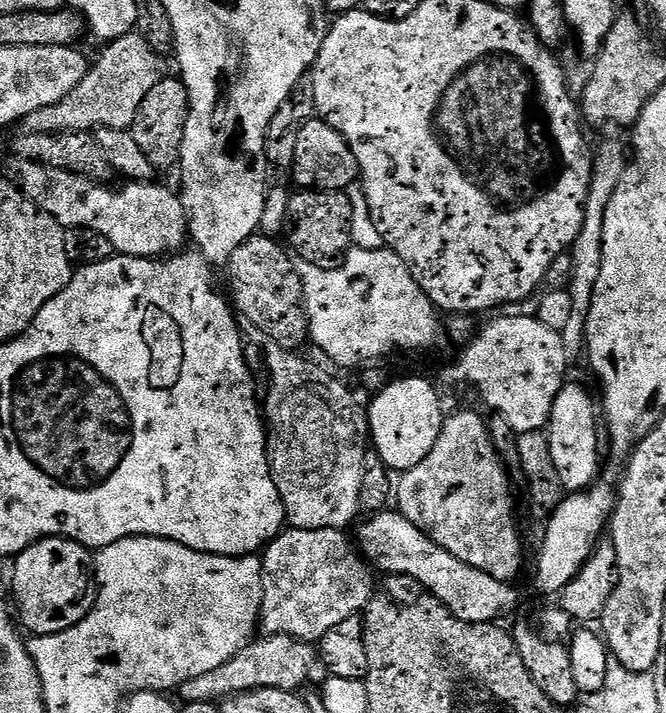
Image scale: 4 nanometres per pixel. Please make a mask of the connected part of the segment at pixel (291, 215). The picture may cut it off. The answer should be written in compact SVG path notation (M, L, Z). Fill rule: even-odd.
M296 190L288 197L287 227L292 227L292 244L295 255L305 264L331 265L339 261L353 247L352 219L357 205L352 204L347 191L317 192Z

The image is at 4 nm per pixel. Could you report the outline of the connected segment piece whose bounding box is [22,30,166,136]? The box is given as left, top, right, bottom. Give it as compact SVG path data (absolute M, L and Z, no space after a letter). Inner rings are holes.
M136 30L111 41L105 48L108 49L101 54L97 64L95 61L88 77L62 98L62 102L42 106L42 110L34 110L34 114L22 121L25 133L53 136L59 132L92 132L102 128L131 129L142 102L146 102L146 94L166 78L164 60L160 57L163 55Z

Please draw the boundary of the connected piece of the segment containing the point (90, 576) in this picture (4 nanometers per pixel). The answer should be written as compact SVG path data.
M48 537L32 544L15 559L16 568L12 570L12 592L16 594L23 627L34 633L35 637L52 636L54 633L78 625L92 612L96 604L98 581L96 579L95 553L76 540L64 537Z

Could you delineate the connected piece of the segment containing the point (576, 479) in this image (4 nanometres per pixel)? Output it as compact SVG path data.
M574 380L567 381L551 411L551 422L546 435L551 450L551 460L559 476L561 487L567 493L584 491L597 481L600 470L600 436L598 434L598 406L589 392Z

